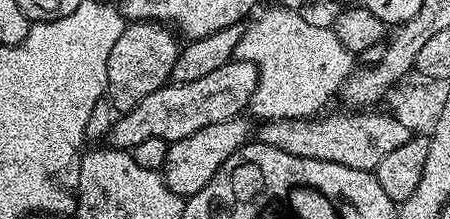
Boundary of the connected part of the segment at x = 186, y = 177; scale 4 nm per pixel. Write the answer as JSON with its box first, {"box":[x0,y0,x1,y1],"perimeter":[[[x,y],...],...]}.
{"box":[162,116,250,199],"perimeter":[[[238,116],[222,123],[210,123],[210,127],[202,127],[202,131],[194,131],[194,135],[186,135],[186,139],[171,142],[166,151],[166,163],[162,170],[166,187],[170,187],[170,191],[185,199],[202,191],[202,187],[206,187],[206,183],[214,179],[218,167],[222,167],[222,163],[226,163],[226,159],[230,159],[234,151],[249,144],[250,125],[248,129],[244,120],[243,116]]]}

